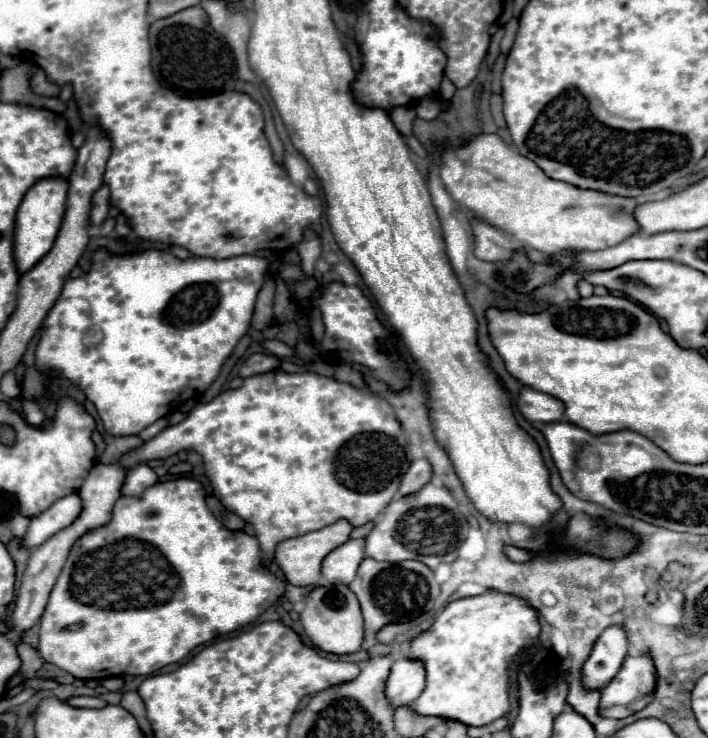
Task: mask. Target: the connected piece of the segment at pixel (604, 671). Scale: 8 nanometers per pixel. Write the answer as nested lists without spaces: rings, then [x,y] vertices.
[[[609,627],[601,633],[581,671],[581,683],[587,691],[603,689],[619,671],[627,655],[627,635],[621,627]]]

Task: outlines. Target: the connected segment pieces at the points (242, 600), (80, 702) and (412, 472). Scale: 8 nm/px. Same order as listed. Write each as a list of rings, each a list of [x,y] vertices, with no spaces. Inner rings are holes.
[[[179,477],[163,483],[155,483],[149,489],[143,491],[139,497],[127,497],[119,499],[113,509],[113,519],[105,527],[99,527],[95,531],[89,531],[83,535],[73,547],[67,557],[67,563],[49,595],[49,603],[41,615],[41,625],[39,625],[39,655],[47,661],[57,665],[59,669],[71,673],[73,677],[79,679],[105,679],[105,677],[115,677],[115,675],[151,675],[161,671],[167,665],[183,661],[195,647],[213,641],[221,635],[227,635],[231,631],[237,631],[245,625],[251,625],[263,615],[277,599],[285,595],[285,583],[275,577],[261,561],[261,549],[255,537],[247,535],[245,531],[231,531],[227,529],[207,507],[205,503],[205,489],[199,481],[189,479],[189,477]],[[81,623],[79,631],[69,631],[67,627]]]
[[[71,697],[71,699],[67,699],[67,703],[69,705],[73,705],[73,707],[87,707],[87,709],[101,709],[101,707],[105,707],[107,703],[103,701],[103,699],[99,699],[99,697]]]
[[[419,459],[419,461],[413,461],[399,485],[399,491],[397,495],[399,497],[405,497],[405,495],[411,495],[411,493],[417,493],[423,485],[427,485],[431,479],[431,465],[425,461],[425,459]]]

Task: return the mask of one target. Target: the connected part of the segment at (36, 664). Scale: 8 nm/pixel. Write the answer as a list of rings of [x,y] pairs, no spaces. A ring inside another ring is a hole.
[[[17,643],[17,655],[21,659],[21,667],[19,667],[19,673],[15,673],[15,677],[9,679],[7,683],[9,689],[17,687],[25,679],[31,679],[37,673],[37,669],[43,665],[43,659],[27,643]]]

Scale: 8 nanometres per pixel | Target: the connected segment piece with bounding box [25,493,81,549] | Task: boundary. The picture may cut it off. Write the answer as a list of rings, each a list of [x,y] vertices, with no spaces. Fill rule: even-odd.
[[[77,493],[61,497],[47,511],[43,511],[41,515],[31,519],[31,525],[25,535],[25,545],[29,549],[33,549],[33,547],[45,543],[51,535],[55,535],[57,531],[71,525],[77,519],[79,511],[81,511],[81,501],[79,501]]]

